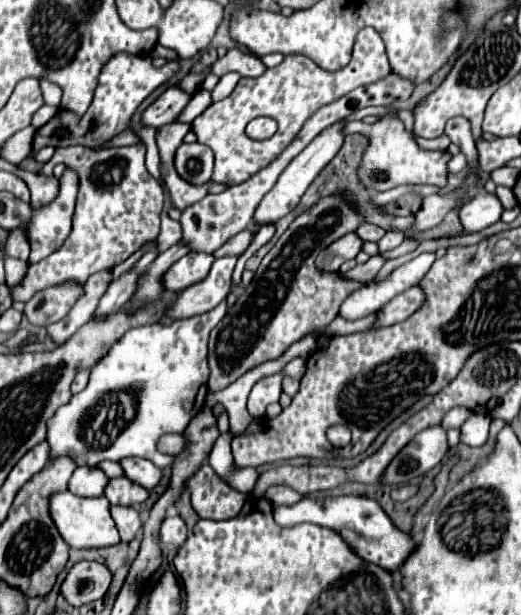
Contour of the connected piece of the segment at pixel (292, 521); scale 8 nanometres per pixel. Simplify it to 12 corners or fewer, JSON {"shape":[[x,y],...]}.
{"shape":[[302,497],[274,509],[280,527],[316,523],[396,571],[416,549],[370,497]]}

